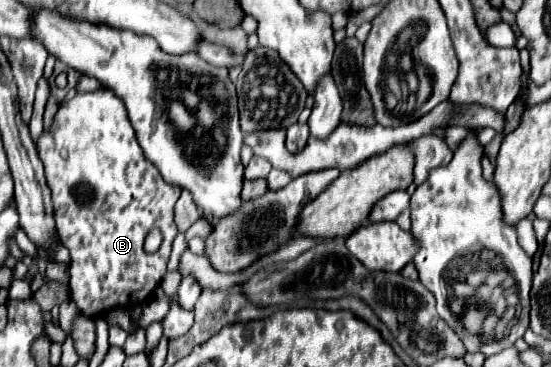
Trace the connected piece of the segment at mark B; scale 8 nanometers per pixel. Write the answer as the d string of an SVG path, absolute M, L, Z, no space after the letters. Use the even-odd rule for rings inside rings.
M111 89L77 93L73 99L59 105L51 129L43 131L35 145L45 167L47 185L53 191L57 231L61 243L71 253L69 291L79 311L83 311L85 317L97 317L115 307L129 307L135 303L139 291L143 303L159 287L167 271L171 243L177 237L173 205L181 187L165 183L157 167L143 157L123 101ZM153 227L163 233L163 245L157 253L147 253L143 241Z

